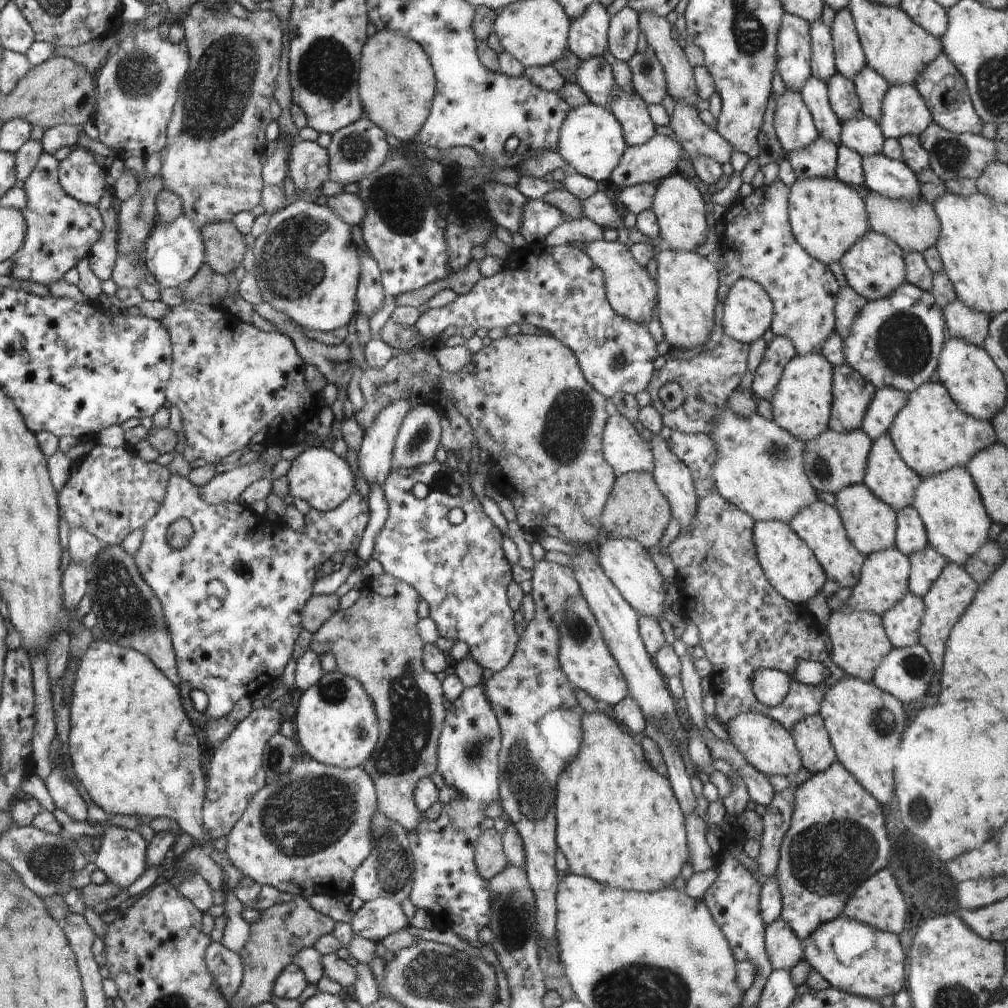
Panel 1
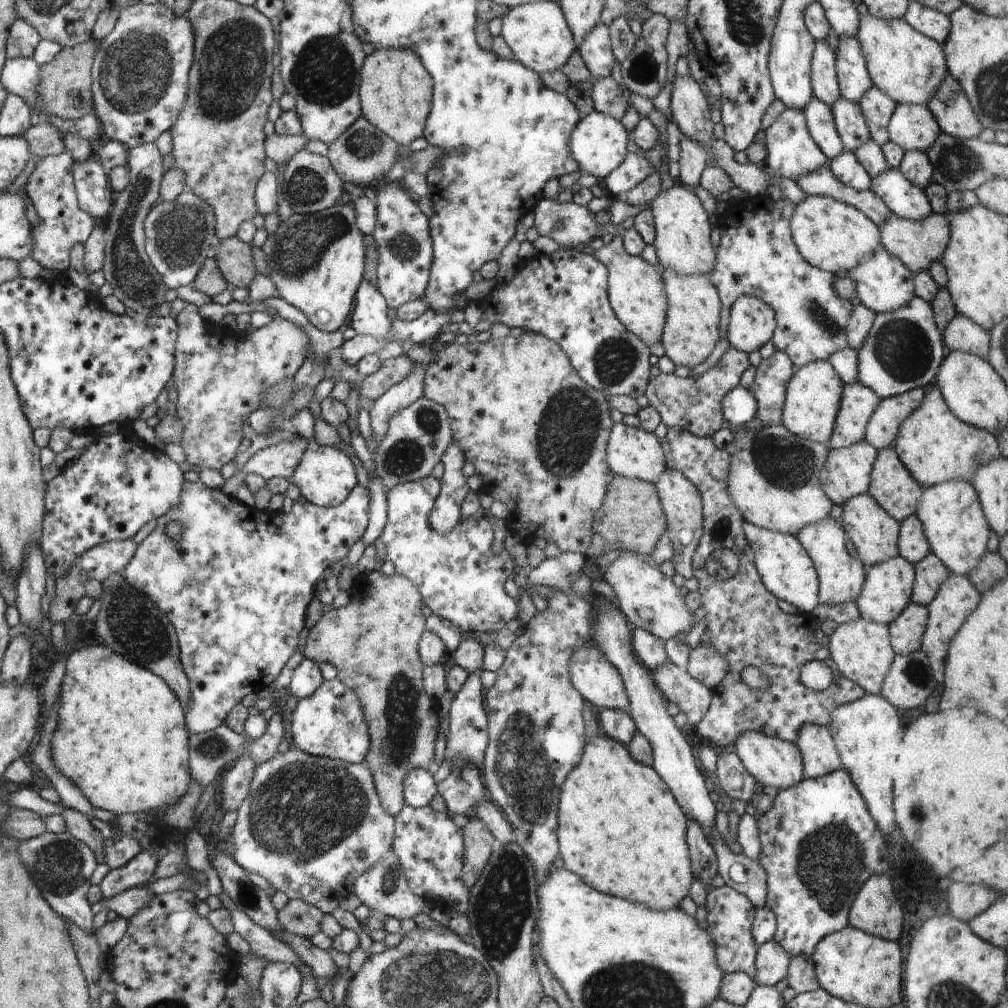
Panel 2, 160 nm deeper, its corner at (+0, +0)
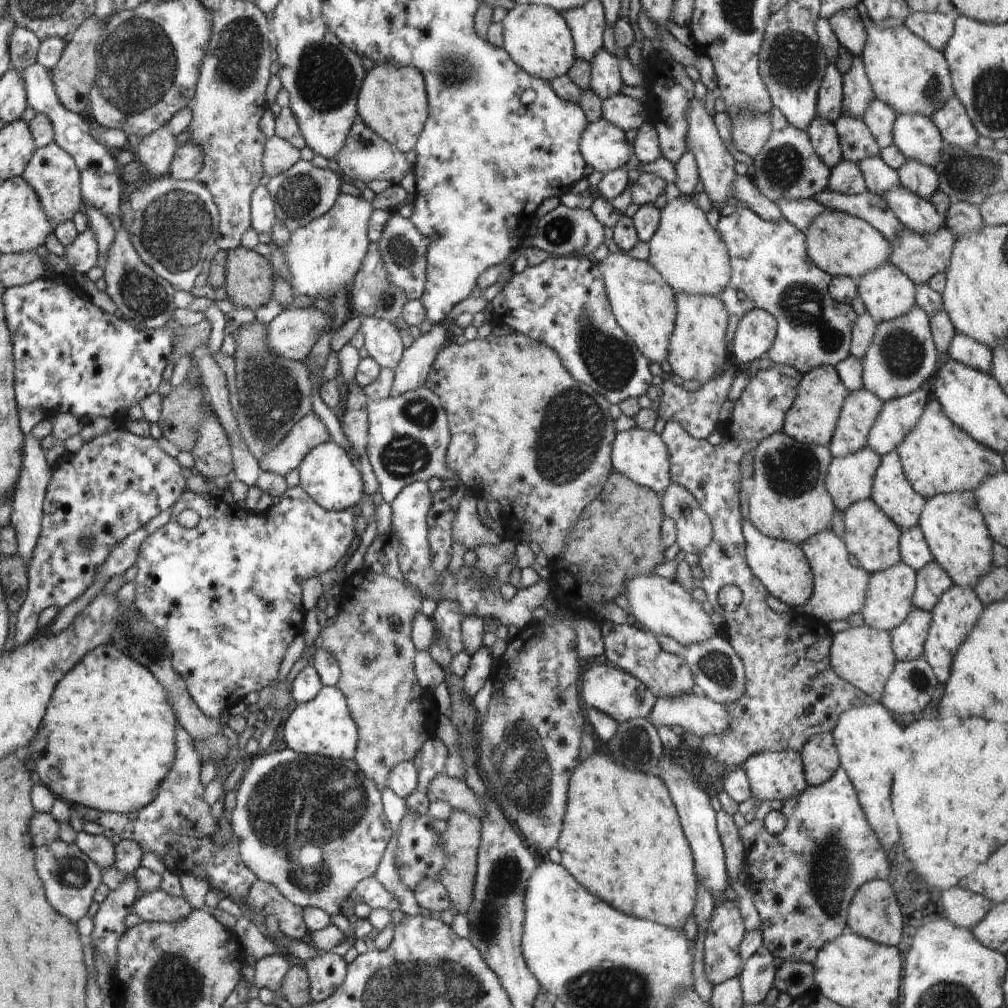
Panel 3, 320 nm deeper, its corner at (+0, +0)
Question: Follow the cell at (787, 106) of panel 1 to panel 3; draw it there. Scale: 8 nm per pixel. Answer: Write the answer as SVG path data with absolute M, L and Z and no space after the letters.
M789 125L788 128L773 131L766 144L753 158L750 176L756 188L776 204L783 200L812 199L829 186L829 169L816 154L807 131Z

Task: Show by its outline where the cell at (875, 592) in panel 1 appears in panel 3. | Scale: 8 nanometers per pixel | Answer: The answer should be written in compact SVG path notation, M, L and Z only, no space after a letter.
M902 562L880 573L870 574L867 597L861 610L865 624L888 632L902 624L908 613L914 608L912 595L915 591L916 577L917 572Z

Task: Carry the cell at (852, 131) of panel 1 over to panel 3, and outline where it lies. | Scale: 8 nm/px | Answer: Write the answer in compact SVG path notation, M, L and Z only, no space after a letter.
M879 156L865 158L857 165L870 193L882 196L885 192L902 186L897 171L890 168Z

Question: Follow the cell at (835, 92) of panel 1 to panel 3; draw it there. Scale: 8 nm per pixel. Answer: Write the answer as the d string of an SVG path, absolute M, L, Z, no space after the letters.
M842 114L835 123L844 161L857 165L868 157L878 157L881 149L863 120Z

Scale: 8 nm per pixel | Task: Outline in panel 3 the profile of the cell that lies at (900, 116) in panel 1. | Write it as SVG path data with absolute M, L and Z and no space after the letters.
M917 114L896 117L893 124L893 144L907 159L915 159L932 168L938 164L940 153L946 146L945 140L941 137L940 131L932 122L931 117Z

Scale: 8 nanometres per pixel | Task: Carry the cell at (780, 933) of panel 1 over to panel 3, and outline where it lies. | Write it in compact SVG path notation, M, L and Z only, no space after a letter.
M760 947L748 960L742 963L739 974L745 1004L757 1005L764 1002L773 987L776 967L773 954L766 947Z

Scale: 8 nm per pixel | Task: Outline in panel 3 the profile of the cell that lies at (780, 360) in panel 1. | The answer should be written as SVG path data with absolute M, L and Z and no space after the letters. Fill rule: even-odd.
M775 363L767 370L759 370L756 376L748 382L740 398L734 403L732 415L732 438L719 445L711 445L706 440L713 430L719 429L718 415L720 407L727 400L732 380L735 375L732 370L721 370L716 377L702 385L699 391L688 392L682 386L672 381L665 381L662 386L663 395L654 405L657 414L666 421L661 437L670 455L671 480L683 486L700 503L702 510L710 517L713 537L712 542L699 555L700 568L704 572L702 590L707 594L707 600L712 604L714 612L724 617L724 629L727 641L732 645L736 654L742 660L745 668L745 693L733 703L724 705L731 718L729 731L721 735L700 738L702 746L712 758L725 764L728 769L742 768L747 758L760 755L767 751L783 751L792 749L800 753L810 737L822 733L831 733L837 725L842 713L854 707L868 704L871 699L865 692L852 686L840 678L832 670L830 647L833 634L826 624L803 617L794 611L777 613L768 607L766 601L769 592L754 576L747 565L745 557L745 538L742 530L743 518L740 515L740 491L746 486L740 470L740 462L746 454L754 454L757 444L767 436L783 430L785 416L794 399L797 397L799 379L802 375L791 366ZM734 584L742 591L742 601L734 611L725 611L718 604L718 591L723 587Z

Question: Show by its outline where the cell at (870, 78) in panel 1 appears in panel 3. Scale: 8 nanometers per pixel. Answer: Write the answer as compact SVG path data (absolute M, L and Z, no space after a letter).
M874 99L866 109L863 121L872 133L879 148L893 144L893 124L897 114L880 99Z

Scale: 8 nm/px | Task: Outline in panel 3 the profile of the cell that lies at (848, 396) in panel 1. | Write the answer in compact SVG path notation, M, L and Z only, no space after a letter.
M864 388L851 391L844 401L829 449L833 457L845 457L868 446L867 438L883 402Z

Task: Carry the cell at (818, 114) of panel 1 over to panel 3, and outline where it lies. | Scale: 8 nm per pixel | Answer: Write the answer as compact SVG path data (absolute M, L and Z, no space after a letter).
M816 115L806 131L810 137L812 146L815 148L816 154L818 154L822 162L829 169L833 169L843 160L840 139L835 123Z

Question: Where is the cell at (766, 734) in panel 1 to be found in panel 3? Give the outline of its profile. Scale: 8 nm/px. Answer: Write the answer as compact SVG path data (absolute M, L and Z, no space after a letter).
M792 749L754 755L746 759L742 768L749 780L751 796L760 801L797 797L809 785L801 753Z

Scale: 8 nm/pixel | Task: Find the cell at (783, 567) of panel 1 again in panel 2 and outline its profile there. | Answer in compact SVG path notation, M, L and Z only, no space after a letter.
M743 520L743 531L754 553L755 567L764 586L779 600L794 604L800 612L810 613L819 604L819 578L814 563L794 536L771 531Z

